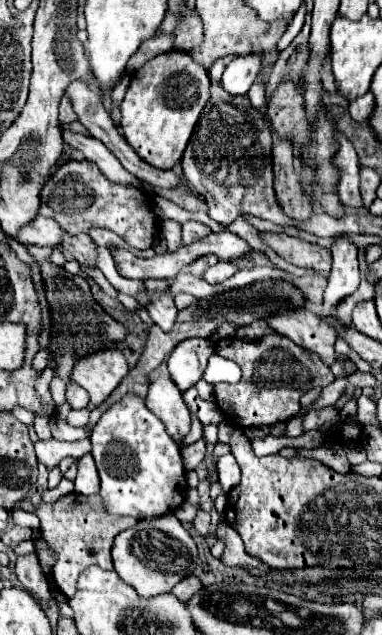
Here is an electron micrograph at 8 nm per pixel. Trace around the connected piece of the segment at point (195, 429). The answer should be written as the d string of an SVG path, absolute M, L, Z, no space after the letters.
M194 415L194 417L192 417L192 429L190 429L190 433L186 435L186 439L184 439L184 445L196 443L198 439L202 439L202 423L200 423L200 421L198 421L198 417Z

